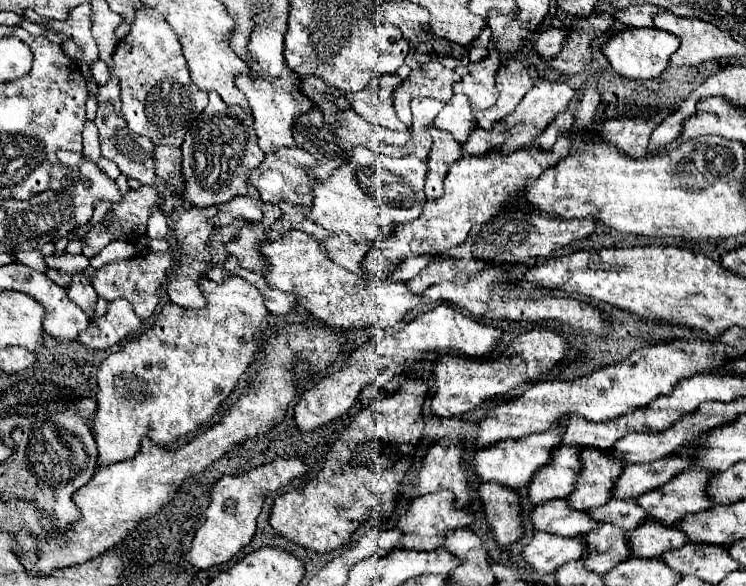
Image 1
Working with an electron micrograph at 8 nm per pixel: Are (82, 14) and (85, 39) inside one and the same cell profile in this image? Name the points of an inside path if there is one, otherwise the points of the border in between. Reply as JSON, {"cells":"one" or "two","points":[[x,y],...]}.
{"cells":"one","points":[[84,27]]}

